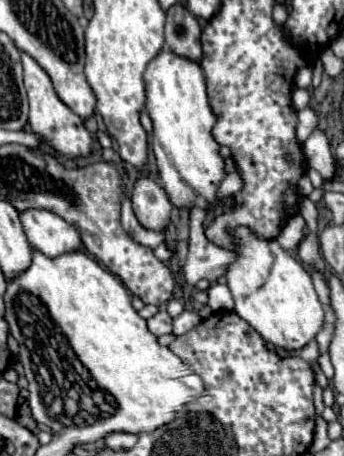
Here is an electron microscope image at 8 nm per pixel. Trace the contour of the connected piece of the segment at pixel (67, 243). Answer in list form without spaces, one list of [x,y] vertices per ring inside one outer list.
[[[27,208],[19,212],[19,220],[29,244],[47,256],[59,256],[63,252],[81,248],[81,238],[75,226],[51,210]]]

